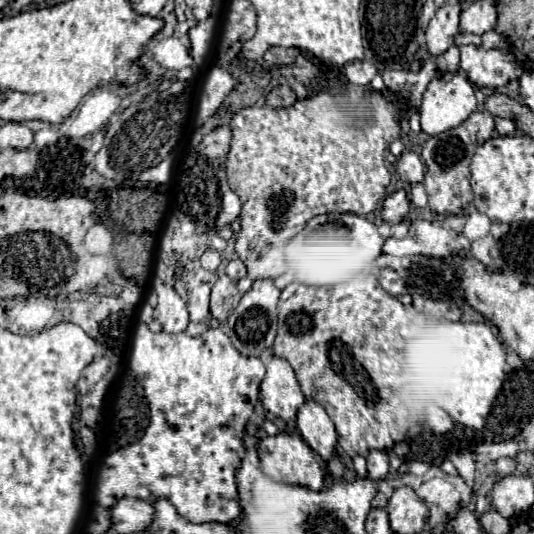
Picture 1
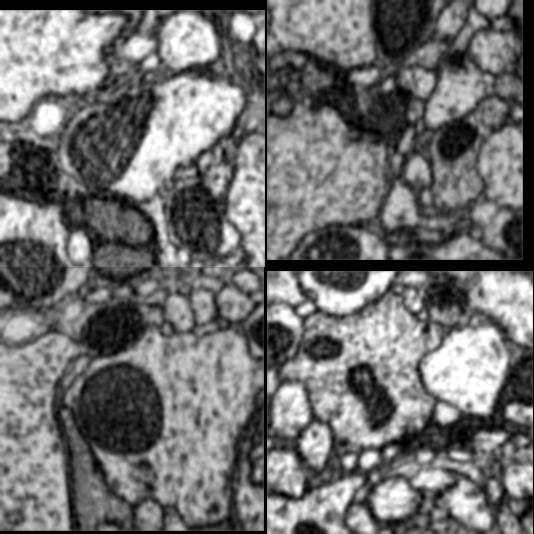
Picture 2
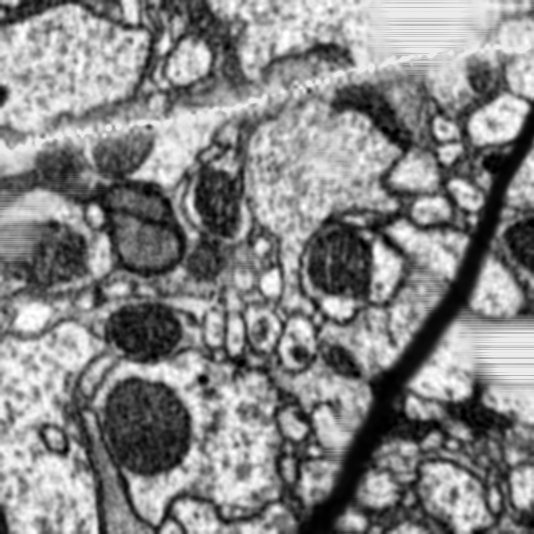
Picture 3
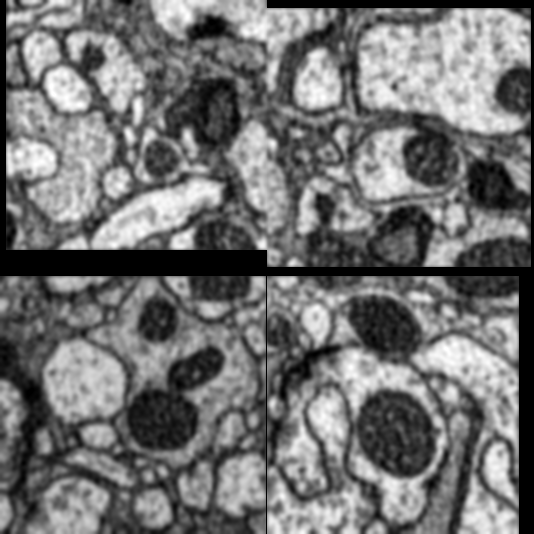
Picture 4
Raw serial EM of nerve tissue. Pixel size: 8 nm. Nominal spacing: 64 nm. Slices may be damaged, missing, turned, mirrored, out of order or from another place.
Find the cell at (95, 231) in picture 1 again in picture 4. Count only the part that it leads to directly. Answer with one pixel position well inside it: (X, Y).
(455, 220)

